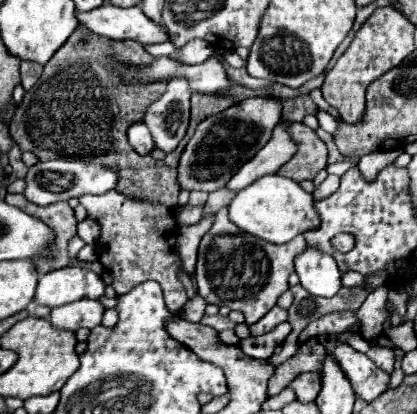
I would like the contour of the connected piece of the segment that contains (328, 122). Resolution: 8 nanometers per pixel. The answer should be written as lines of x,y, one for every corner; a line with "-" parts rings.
318,112
318,122
320,122
320,126
328,132
328,134
336,134
336,130
338,130
338,126
336,126
336,120
330,116
330,114
326,114
326,112

